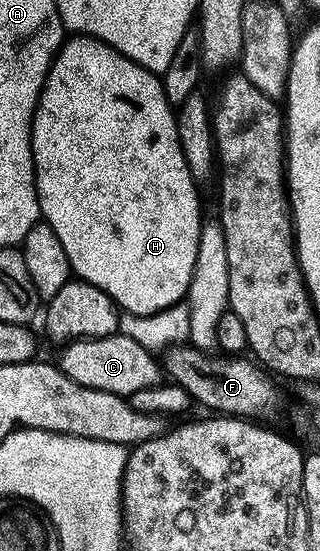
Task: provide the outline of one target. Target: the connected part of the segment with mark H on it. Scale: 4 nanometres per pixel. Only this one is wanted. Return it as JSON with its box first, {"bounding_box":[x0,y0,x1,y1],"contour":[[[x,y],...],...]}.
{"bounding_box":[31,35,205,316],"contour":[[[71,35],[59,46],[58,53],[51,61],[35,108],[35,118],[31,121],[35,190],[42,220],[49,227],[53,227],[53,231],[57,231],[57,239],[61,239],[61,247],[65,247],[65,255],[69,255],[72,274],[78,280],[87,281],[93,287],[100,288],[105,295],[112,298],[120,310],[139,316],[151,316],[186,298],[193,267],[197,263],[199,236],[205,220],[205,214],[199,210],[199,193],[195,190],[198,189],[197,183],[185,163],[185,155],[177,139],[176,116],[176,110],[165,99],[163,82],[156,74],[143,69],[114,49],[108,49],[104,41],[98,41],[95,37]]]}

